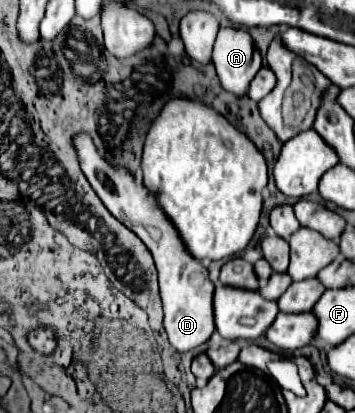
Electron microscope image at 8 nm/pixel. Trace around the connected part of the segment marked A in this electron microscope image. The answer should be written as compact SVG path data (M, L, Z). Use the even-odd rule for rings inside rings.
M223 27L215 41L213 65L225 91L247 95L251 79L261 69L261 55L247 31Z

